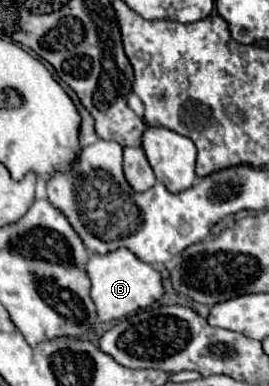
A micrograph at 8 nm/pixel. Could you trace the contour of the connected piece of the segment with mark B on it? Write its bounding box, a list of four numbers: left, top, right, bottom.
[86,248,164,322]

